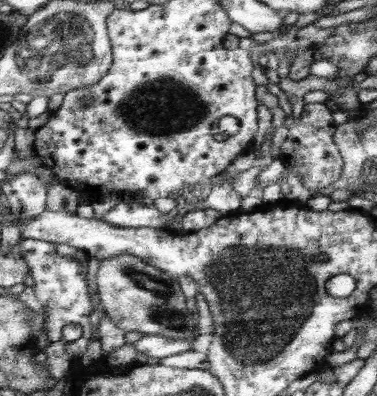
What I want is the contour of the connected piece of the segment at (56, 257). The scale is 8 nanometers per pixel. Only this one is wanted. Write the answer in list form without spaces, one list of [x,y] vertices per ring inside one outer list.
[[[23,239],[20,241],[21,253],[29,263],[31,277],[35,281],[33,287],[35,296],[38,301],[41,301],[43,305],[47,306],[44,322],[44,329],[49,336],[51,342],[62,340],[62,328],[66,324],[80,324],[82,326],[82,336],[72,342],[67,342],[65,350],[74,359],[74,366],[77,366],[78,354],[82,354],[90,340],[92,340],[92,326],[88,319],[89,315],[93,311],[92,303],[90,303],[89,287],[82,275],[82,269],[78,265],[78,261],[70,259],[70,257],[60,255],[54,243],[46,241],[39,241],[34,239]]]

